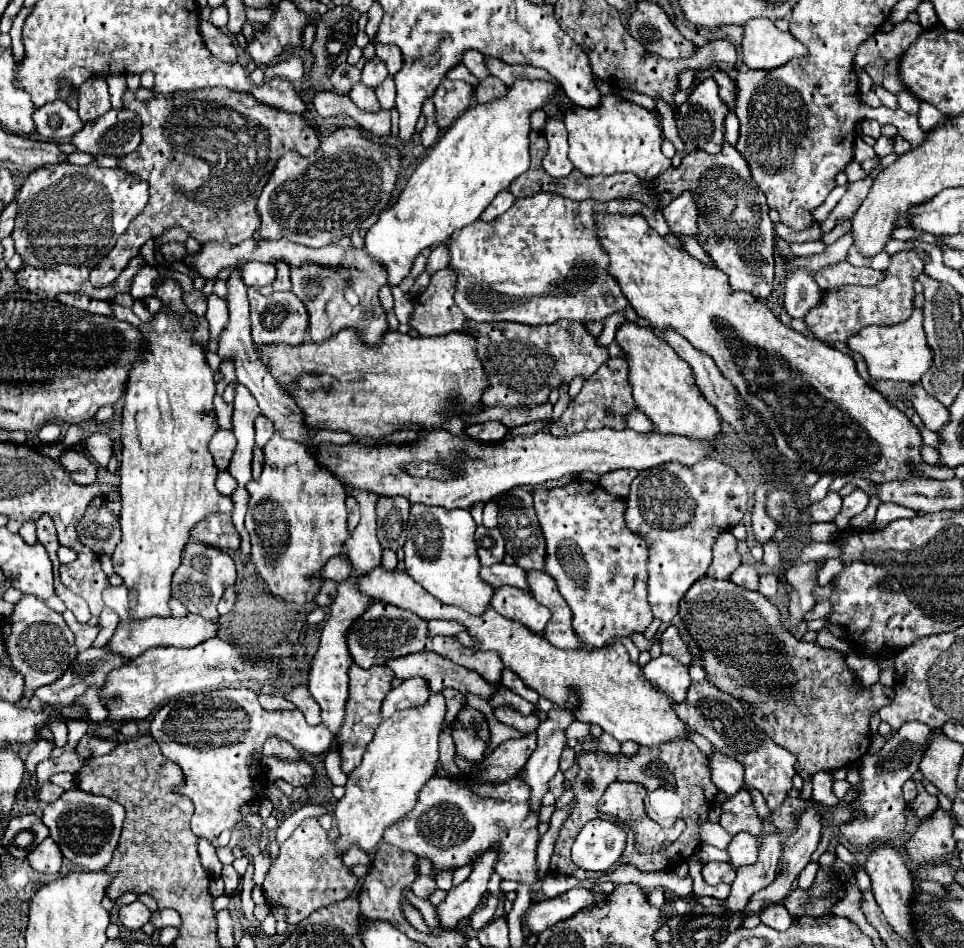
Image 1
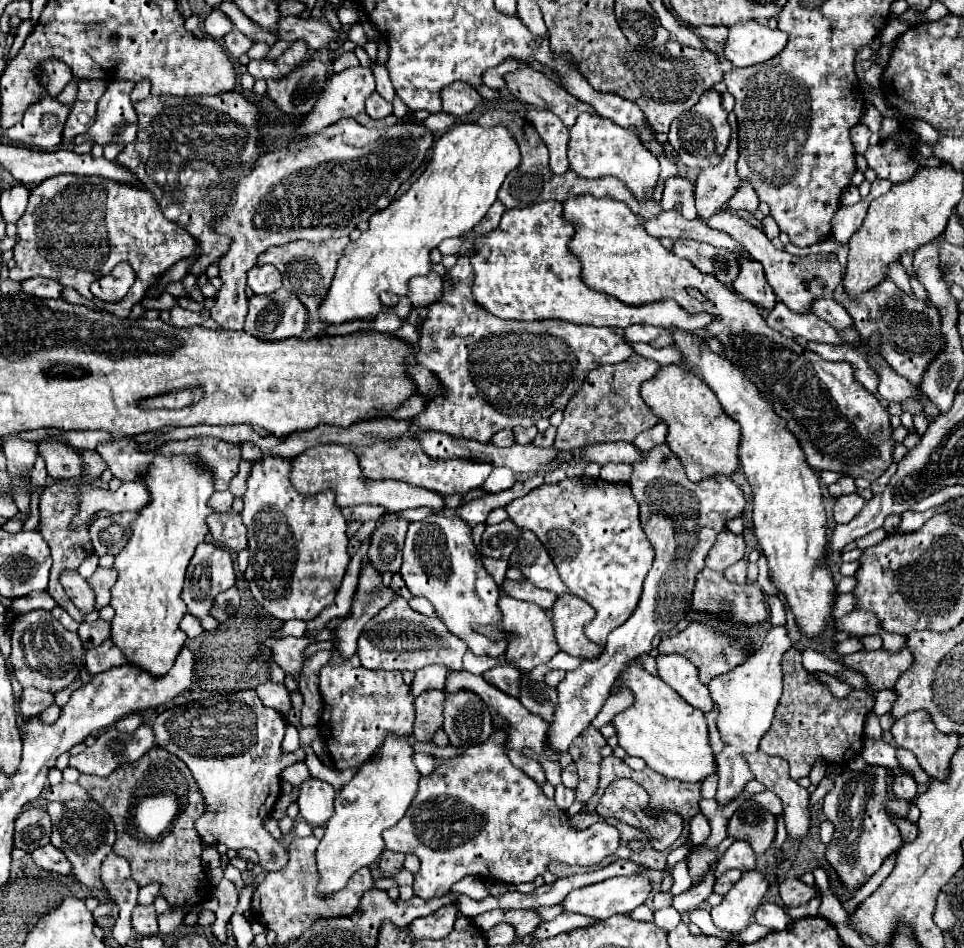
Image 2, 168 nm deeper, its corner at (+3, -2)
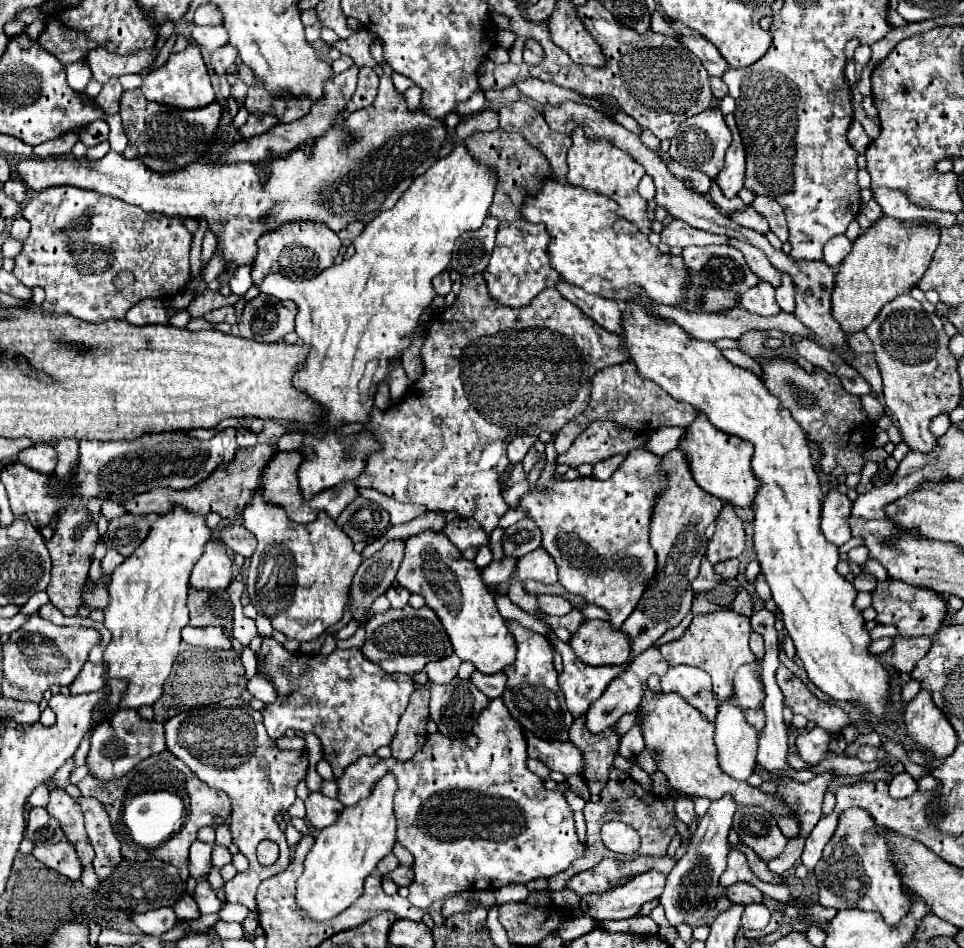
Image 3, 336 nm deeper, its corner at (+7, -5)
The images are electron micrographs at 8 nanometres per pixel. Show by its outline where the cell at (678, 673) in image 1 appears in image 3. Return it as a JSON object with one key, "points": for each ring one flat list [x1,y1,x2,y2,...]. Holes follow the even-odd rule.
{"points":[[671,666,671,670,667,670,667,674,661,678,661,690,677,692,693,708,705,714,707,720,715,720,717,698,711,690,711,678,705,670,693,666]]}

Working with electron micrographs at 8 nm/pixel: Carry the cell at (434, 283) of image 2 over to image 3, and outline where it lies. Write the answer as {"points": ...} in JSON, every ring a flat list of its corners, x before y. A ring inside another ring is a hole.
{"points":[[447,270,441,272,441,274,433,280,433,288,435,288,437,294,443,294,443,296,451,292,451,280,449,280,449,272,447,272]]}

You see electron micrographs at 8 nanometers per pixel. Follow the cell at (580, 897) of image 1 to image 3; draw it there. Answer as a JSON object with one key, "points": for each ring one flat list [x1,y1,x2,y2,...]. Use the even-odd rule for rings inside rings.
{"points":[[651,870,607,892,581,896,579,908,595,920,631,918,641,910,643,904,659,898,663,888,665,888,665,876]]}

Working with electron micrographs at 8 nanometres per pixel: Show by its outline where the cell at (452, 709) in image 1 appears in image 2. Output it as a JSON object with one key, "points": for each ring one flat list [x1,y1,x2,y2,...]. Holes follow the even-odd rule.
{"points":[[423,691,415,699,415,723,413,723,413,739,415,741,431,741,435,731,443,725,443,691]]}

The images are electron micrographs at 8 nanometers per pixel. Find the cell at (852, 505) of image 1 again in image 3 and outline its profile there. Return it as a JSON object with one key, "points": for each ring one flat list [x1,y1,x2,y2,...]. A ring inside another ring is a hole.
{"points":[[835,488,825,496,821,528,825,538,835,546,843,546,851,538,851,530,847,522,851,514,851,506,853,502,845,494,839,494]]}

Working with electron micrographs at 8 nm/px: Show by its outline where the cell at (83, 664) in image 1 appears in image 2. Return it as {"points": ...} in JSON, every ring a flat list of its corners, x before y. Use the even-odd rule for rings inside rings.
{"points":[[33,687,25,689,19,699,19,711,21,711,23,719,31,719,31,717,39,715,41,711,45,711,53,703,53,697,55,697,53,693,43,693]]}

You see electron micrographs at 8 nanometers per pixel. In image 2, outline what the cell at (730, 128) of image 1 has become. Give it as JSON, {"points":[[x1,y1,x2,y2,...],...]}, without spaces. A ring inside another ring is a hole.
{"points":[[729,113,729,123,733,129,731,145,727,149,725,159,711,169,701,171,697,185,695,185,695,203,697,203,697,217,701,221,709,219,717,209,721,209,741,185,737,175,737,157,739,157,739,143,737,143,737,123,735,115]]}

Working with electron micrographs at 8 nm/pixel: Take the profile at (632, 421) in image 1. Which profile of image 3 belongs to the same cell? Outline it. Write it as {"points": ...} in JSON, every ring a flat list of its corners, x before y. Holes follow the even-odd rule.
{"points":[[663,428,663,430,653,430,649,432,649,436,645,438,643,448,655,456,663,456,669,450,677,448,677,442,681,440,681,434,685,434,685,430,681,428]]}

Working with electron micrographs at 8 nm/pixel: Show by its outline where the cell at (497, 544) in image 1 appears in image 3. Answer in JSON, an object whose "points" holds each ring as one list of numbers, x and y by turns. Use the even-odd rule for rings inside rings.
{"points":[[529,518,519,520,517,524,505,528,505,534,501,540,501,548,505,556,521,558,539,546,541,546,541,534,535,522,531,522]]}

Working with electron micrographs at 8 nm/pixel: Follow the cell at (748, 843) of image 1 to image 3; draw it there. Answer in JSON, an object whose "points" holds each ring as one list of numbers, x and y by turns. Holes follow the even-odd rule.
{"points":[[731,848,729,850,729,864,727,864,727,870,721,874,721,886,731,886,733,882,751,882,755,886,755,880,757,876,751,874,749,866,747,866,747,858,741,850,737,848]]}

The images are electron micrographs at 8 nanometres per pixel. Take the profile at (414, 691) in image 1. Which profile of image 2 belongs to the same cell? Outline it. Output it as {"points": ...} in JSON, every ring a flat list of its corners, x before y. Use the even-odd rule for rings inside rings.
{"points":[[429,665,423,667,421,671,415,673,415,681,411,683,411,693,413,697,417,697,419,693,427,691,427,689,445,689,445,679,451,675,453,671,449,667,441,667,441,665]]}

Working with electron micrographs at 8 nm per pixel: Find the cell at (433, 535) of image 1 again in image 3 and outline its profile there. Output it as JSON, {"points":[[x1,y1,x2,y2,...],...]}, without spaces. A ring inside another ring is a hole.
{"points":[[423,530,405,540,405,556,397,570,397,582,413,594,421,594,441,620,455,654,473,662,479,672,501,672,515,658,515,642,505,618,499,614,475,562,465,560,461,550,437,530]]}

